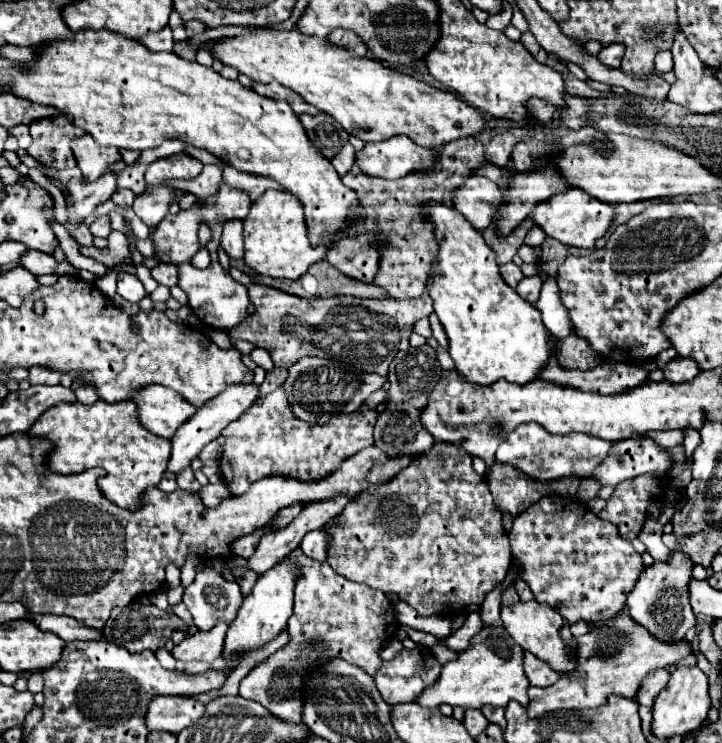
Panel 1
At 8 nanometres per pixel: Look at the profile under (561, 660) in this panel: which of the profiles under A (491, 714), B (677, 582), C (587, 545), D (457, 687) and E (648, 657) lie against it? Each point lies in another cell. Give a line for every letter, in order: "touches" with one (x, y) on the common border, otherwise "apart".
A: apart
B: apart
C: touches (550, 606)
D: touches (502, 626)
E: touches (576, 663)

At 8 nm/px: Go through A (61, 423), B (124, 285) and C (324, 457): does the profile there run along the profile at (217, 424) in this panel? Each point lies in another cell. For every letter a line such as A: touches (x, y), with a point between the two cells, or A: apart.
A: touches (170, 455)
B: apart
C: touches (239, 416)

